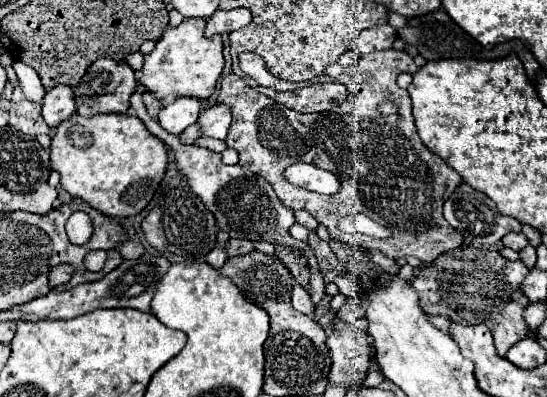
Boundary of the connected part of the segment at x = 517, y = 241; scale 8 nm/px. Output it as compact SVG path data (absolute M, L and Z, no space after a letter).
M512 232L512 234L506 234L504 238L502 238L502 242L504 242L504 246L508 246L508 248L512 248L512 250L522 250L524 246L528 246L528 238L524 236L524 232Z

